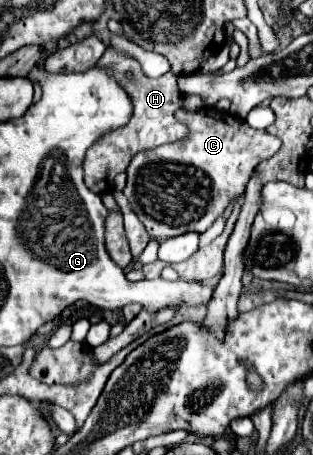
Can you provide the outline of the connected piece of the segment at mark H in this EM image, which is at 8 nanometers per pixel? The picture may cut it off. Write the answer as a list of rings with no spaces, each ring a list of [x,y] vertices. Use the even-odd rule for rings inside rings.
[[[107,49],[97,65],[107,69],[107,73],[111,77],[123,79],[121,87],[125,89],[125,93],[129,93],[131,103],[133,103],[133,115],[131,115],[129,123],[119,129],[113,129],[111,133],[105,133],[101,137],[101,141],[95,141],[95,145],[91,145],[91,149],[87,149],[87,155],[85,155],[85,163],[83,163],[85,183],[91,191],[103,195],[103,193],[113,191],[113,177],[127,169],[127,165],[135,153],[159,147],[163,143],[179,141],[187,135],[187,127],[177,123],[173,117],[173,113],[179,109],[179,105],[183,101],[183,95],[179,93],[177,77],[171,71],[157,79],[151,79],[141,71],[141,65],[135,59],[125,57],[125,55],[117,53],[115,49]],[[125,71],[133,73],[131,81],[125,77]]]

